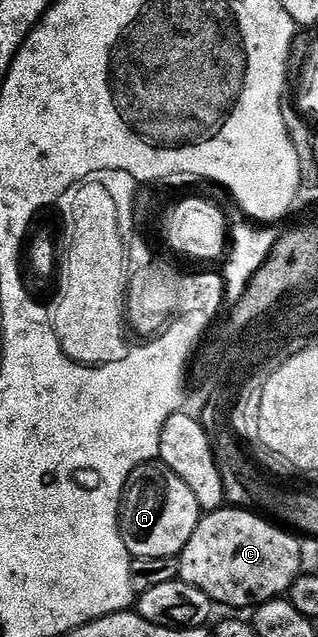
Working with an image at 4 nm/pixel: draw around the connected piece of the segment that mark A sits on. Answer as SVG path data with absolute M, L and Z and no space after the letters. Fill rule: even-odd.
M147 463L137 465L128 475L118 504L118 530L131 558L177 557L192 539L204 510L196 503L188 483L180 479L167 465Z

